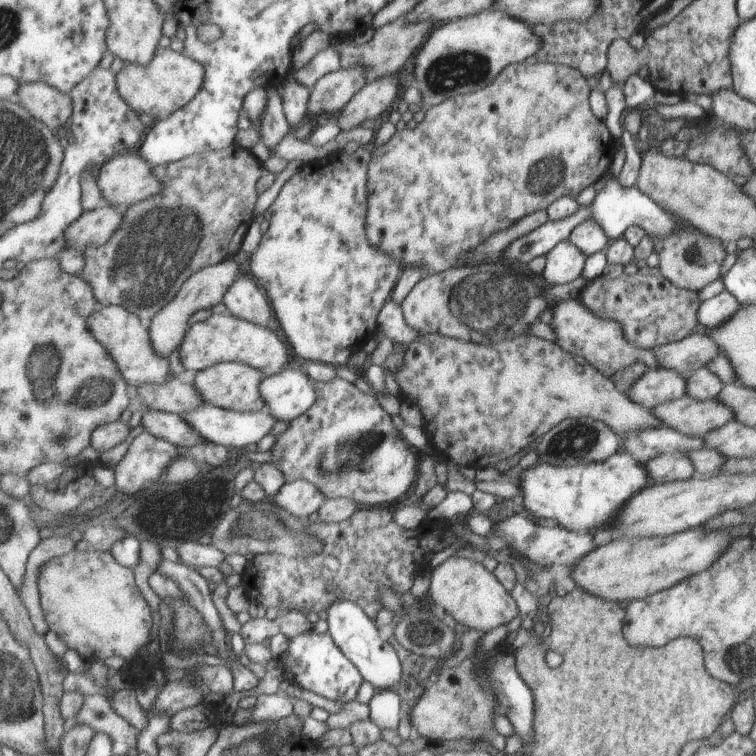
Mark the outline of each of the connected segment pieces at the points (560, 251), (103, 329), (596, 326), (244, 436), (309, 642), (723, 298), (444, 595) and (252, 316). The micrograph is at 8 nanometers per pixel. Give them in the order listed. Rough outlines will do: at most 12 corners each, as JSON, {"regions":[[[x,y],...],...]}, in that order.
{"regions":[[[569,240],[546,254],[546,288],[582,274],[588,257]],[[101,305],[87,320],[134,388],[170,378],[137,313]],[[577,298],[553,303],[554,344],[605,377],[653,350],[624,340],[618,322]],[[208,403],[180,414],[206,443],[257,444],[277,421],[266,408]],[[328,631],[289,639],[289,682],[342,704],[360,671]],[[724,289],[701,302],[698,322],[703,330],[720,328],[740,308]],[[456,556],[432,569],[433,606],[487,633],[519,614],[492,572]],[[248,272],[225,292],[228,314],[268,328],[272,308]]]}

